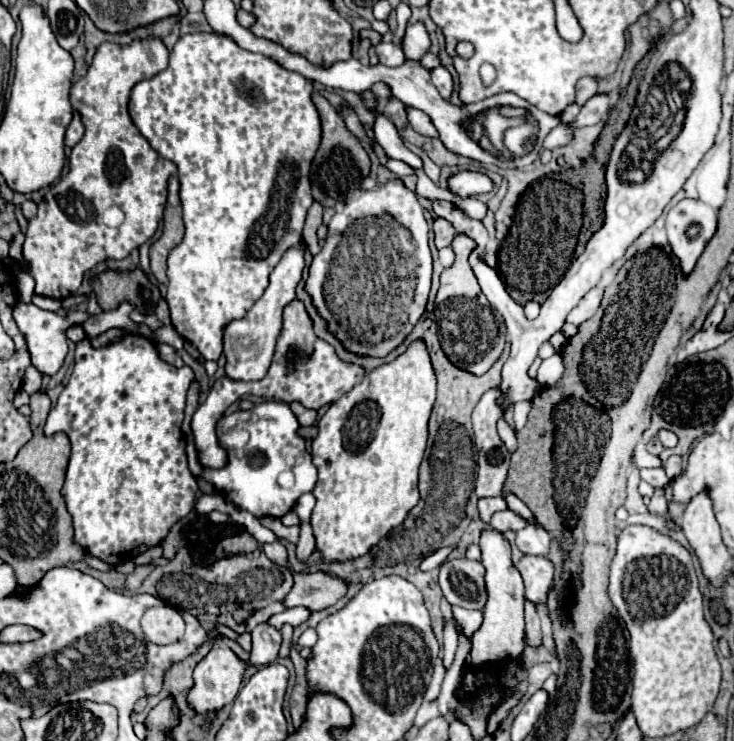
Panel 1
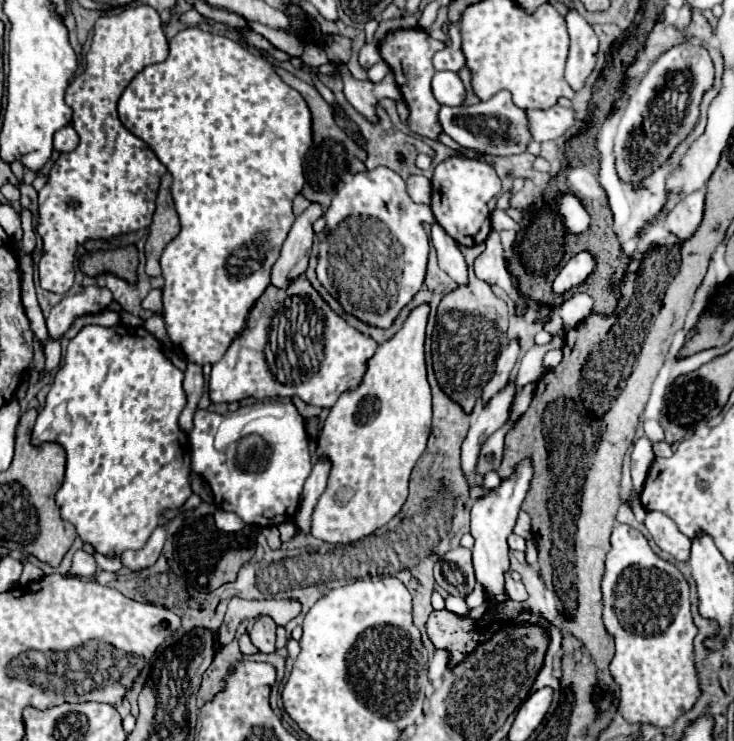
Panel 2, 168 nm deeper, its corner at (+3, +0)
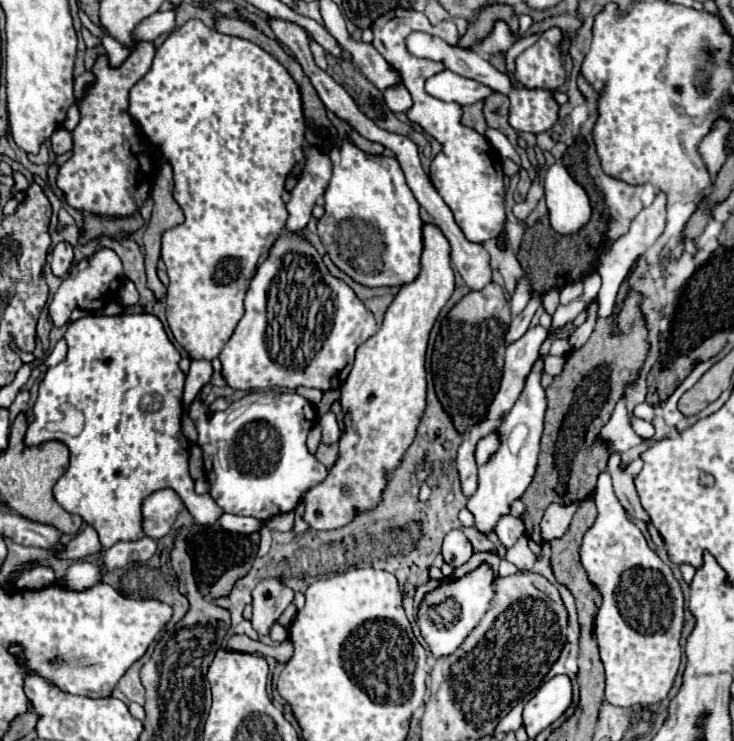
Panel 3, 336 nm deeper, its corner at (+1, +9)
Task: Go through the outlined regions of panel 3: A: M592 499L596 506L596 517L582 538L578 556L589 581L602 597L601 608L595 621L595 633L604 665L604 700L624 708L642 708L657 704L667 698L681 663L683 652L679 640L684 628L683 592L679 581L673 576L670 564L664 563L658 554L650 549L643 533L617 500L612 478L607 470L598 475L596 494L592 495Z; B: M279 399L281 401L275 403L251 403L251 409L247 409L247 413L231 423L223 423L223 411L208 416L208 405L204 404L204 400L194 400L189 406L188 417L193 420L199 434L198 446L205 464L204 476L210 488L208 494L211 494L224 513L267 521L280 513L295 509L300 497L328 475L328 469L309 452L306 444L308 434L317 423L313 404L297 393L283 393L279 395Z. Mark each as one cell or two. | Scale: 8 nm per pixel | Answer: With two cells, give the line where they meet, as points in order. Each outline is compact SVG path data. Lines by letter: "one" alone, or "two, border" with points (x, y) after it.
A: one
B: one

